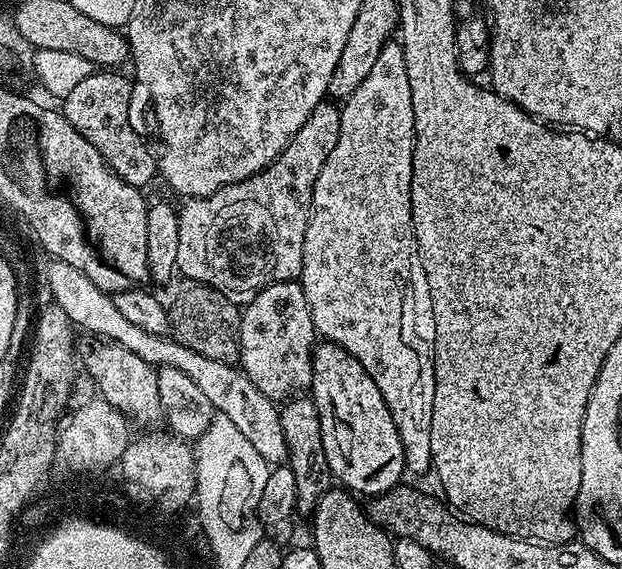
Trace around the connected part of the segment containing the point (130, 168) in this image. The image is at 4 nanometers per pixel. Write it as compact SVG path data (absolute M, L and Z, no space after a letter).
M94 70L70 94L62 97L62 111L78 133L98 150L114 174L132 187L147 189L147 184L158 176L158 160L144 145L142 137L132 125L132 88L131 79L119 76L116 70Z

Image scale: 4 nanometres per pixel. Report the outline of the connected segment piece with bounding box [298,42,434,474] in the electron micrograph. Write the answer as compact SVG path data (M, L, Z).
M399 42L383 44L378 50L378 59L370 74L350 94L350 98L343 101L340 108L340 133L334 150L330 150L330 158L326 158L326 166L322 166L322 174L318 174L318 182L314 182L312 195L312 209L304 235L304 257L302 270L298 277L304 287L306 302L310 306L310 318L314 322L317 333L325 341L342 346L374 378L374 386L382 390L382 398L394 418L394 426L398 426L398 438L402 438L404 451L404 466L409 473L426 473L430 457L430 418L433 415L432 392L434 391L434 366L432 365L432 350L429 341L420 337L420 328L416 325L416 300L412 297L412 268L414 272L414 237L412 235L412 199L410 198L410 182L412 181L412 163L414 162L414 102L410 102L410 78L406 78L406 54L402 54Z

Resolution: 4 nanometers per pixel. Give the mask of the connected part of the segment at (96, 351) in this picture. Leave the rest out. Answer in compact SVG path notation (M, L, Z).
M92 342L88 349L84 352L84 368L90 375L96 379L96 384L100 387L99 395L106 402L110 402L122 415L128 417L129 421L137 429L152 430L148 428L161 427L164 419L163 408L159 404L158 396L158 380L156 378L157 369L153 365L142 362L142 358L138 358L138 354L134 354L130 350L126 350L121 344L111 342Z

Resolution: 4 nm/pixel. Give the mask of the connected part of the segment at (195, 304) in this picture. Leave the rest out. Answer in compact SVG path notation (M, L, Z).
M184 280L172 302L169 303L169 325L175 339L203 357L236 364L240 357L241 309L224 294L197 280Z

